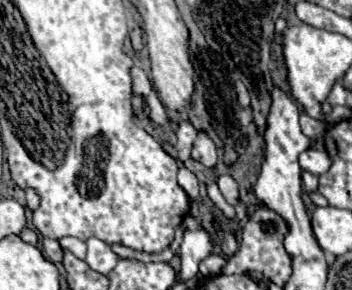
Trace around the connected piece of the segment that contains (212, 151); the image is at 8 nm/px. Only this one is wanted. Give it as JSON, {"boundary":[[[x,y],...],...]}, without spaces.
{"boundary":[[[198,131],[198,137],[192,147],[192,159],[196,159],[209,169],[215,168],[217,164],[216,145],[206,131]]]}

